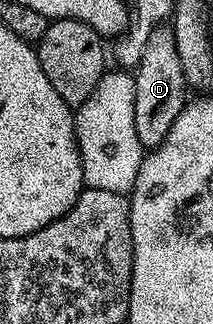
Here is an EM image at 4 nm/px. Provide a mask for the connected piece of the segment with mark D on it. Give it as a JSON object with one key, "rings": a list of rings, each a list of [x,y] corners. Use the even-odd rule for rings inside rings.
{"rings":[[[162,23],[157,26],[155,31],[151,31],[151,39],[147,39],[147,47],[143,49],[143,59],[138,63],[132,79],[135,83],[135,135],[139,135],[142,150],[152,151],[167,139],[175,119],[179,119],[179,115],[187,104],[187,96],[185,97],[187,82],[183,63],[179,59],[179,51],[175,47],[175,35],[168,24]]]}

